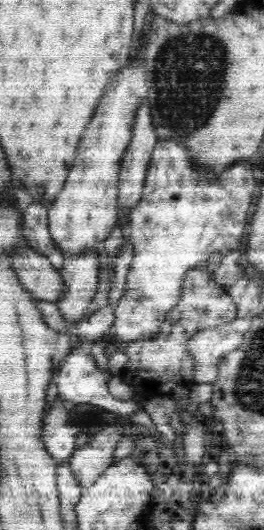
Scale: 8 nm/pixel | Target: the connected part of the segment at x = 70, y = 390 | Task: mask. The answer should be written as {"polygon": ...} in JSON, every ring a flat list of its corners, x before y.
{"polygon":[[81,345,77,351,68,353,62,360,62,366,55,378,58,399,71,404,95,404,107,409,107,411,113,411,113,413,123,416,129,415,130,417,134,411,137,411,136,403,138,401,134,398,130,401,125,401,125,399,117,399,111,395,106,385,105,372,101,372,94,359,88,354,87,348,88,346,83,348,83,345]]}

